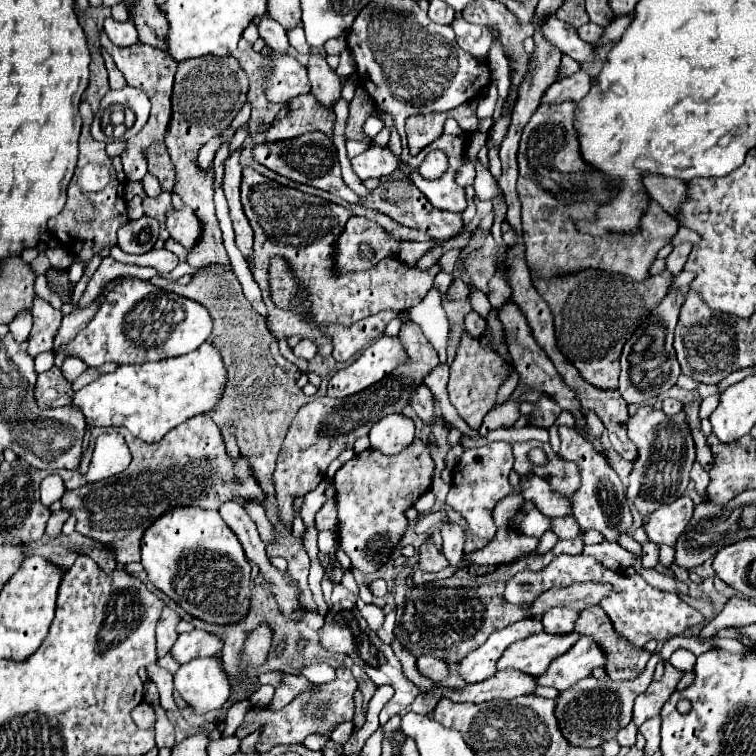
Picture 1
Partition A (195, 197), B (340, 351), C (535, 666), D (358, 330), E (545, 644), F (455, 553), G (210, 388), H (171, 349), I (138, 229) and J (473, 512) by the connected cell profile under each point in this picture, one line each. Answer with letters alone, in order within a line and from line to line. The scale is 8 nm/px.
A
B D
C E
F
G
H
I
J

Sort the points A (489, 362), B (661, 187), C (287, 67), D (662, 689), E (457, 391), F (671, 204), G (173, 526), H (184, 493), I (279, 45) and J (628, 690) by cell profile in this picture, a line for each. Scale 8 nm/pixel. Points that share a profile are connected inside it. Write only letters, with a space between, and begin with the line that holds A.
A E
B F
C
D
G
H
I
J

